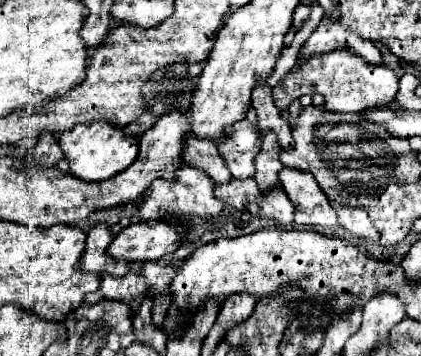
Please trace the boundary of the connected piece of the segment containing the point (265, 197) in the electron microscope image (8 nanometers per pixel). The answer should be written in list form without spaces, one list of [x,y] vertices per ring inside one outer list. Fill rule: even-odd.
[[[278,186],[278,190],[270,190],[270,194],[262,194],[262,202],[258,202],[258,206],[260,206],[260,216],[264,218],[272,218],[282,226],[294,222],[294,206],[286,198],[282,186]]]

